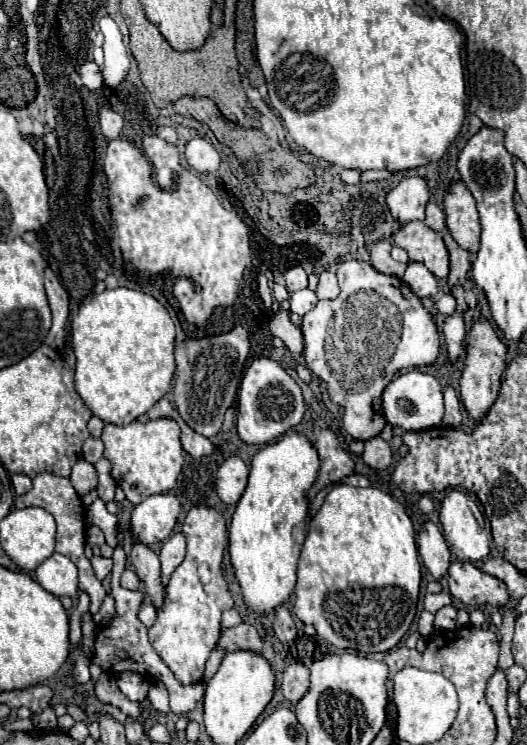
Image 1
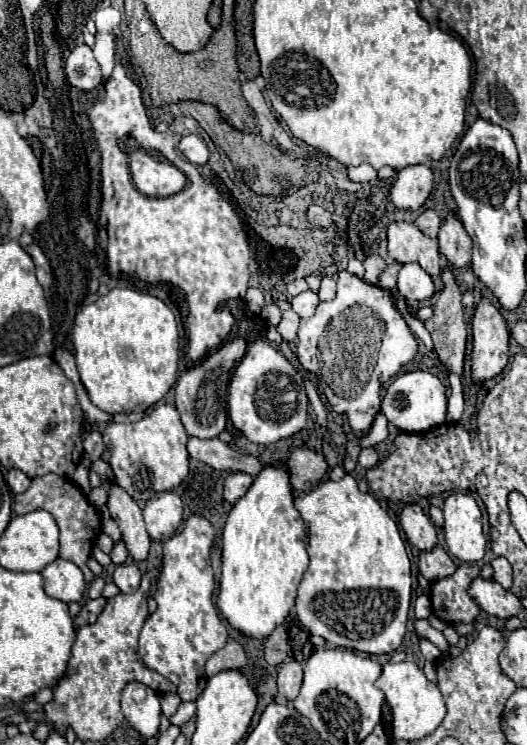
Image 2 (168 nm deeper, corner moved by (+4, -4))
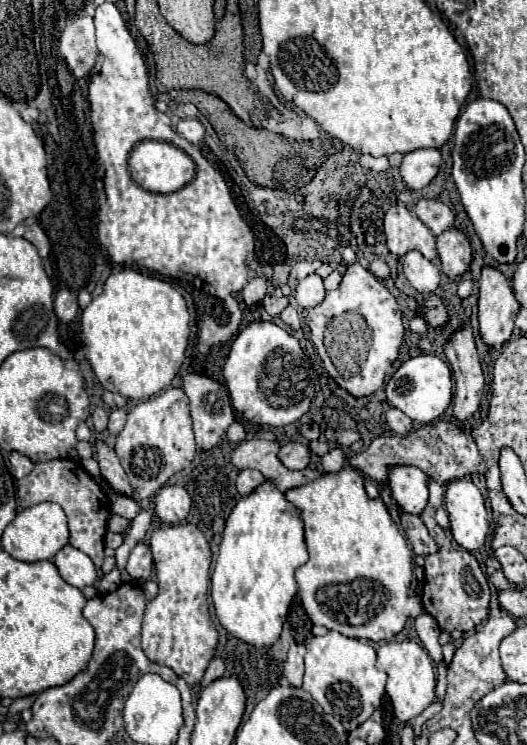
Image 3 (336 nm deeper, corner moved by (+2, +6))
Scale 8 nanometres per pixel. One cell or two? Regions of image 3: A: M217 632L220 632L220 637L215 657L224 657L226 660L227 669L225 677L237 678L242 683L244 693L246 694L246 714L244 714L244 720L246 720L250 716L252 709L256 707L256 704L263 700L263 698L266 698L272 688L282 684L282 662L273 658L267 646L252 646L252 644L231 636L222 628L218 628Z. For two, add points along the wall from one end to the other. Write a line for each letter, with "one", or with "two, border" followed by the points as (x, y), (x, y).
A: one

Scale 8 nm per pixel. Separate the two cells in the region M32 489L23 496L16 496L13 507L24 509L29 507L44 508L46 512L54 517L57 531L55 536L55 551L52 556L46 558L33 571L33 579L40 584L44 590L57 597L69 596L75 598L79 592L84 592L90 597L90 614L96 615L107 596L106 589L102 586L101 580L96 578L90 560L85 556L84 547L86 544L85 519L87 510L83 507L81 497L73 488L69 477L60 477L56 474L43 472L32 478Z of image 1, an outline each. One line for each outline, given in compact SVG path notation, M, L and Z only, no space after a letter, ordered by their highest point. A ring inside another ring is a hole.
M43 472L32 478L32 489L23 496L16 496L13 507L15 509L24 509L29 507L44 508L46 512L54 517L57 531L55 536L55 552L69 558L78 570L78 588L79 592L84 592L90 597L90 614L96 615L107 596L106 589L102 586L101 580L96 578L94 569L90 560L85 556L84 547L86 544L85 519L87 510L83 507L81 497L73 488L69 477L60 477L56 474Z
M56 553L41 562L32 573L35 582L57 597L75 598L79 594L78 570L66 556Z

